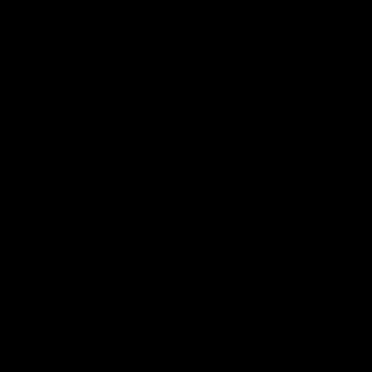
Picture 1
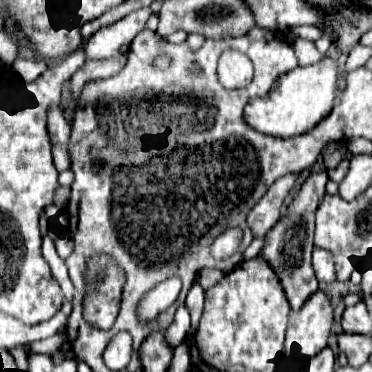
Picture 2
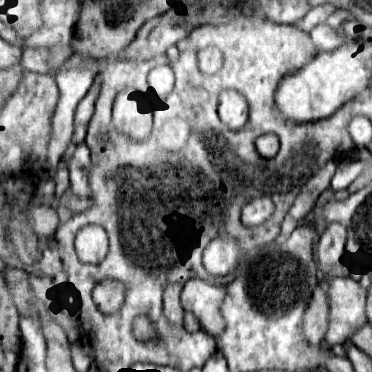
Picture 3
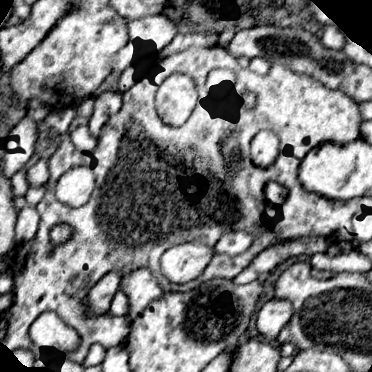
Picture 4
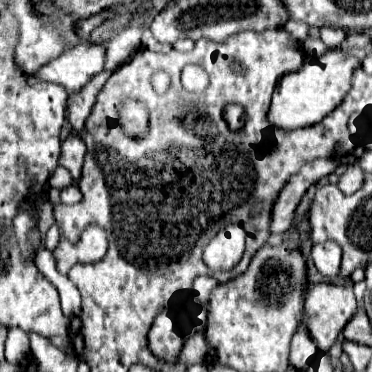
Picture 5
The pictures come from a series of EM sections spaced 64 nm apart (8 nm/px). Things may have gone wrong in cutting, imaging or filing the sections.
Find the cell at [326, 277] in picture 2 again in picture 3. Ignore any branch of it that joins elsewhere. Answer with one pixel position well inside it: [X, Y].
[330, 249]

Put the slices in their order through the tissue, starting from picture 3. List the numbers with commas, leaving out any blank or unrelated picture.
3, 4, 5, 2

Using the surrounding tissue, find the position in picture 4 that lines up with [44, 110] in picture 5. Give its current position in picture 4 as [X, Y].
[104, 47]

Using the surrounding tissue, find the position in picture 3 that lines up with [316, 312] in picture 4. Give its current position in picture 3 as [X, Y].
[363, 226]

